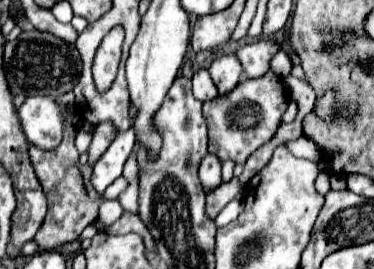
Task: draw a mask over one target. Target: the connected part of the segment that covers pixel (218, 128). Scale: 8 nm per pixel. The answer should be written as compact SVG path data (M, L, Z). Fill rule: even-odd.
M267 72L259 78L245 78L231 92L203 102L203 116L209 128L209 152L221 162L233 160L235 164L243 164L259 146L273 138L281 126L287 104L289 92L275 72Z

